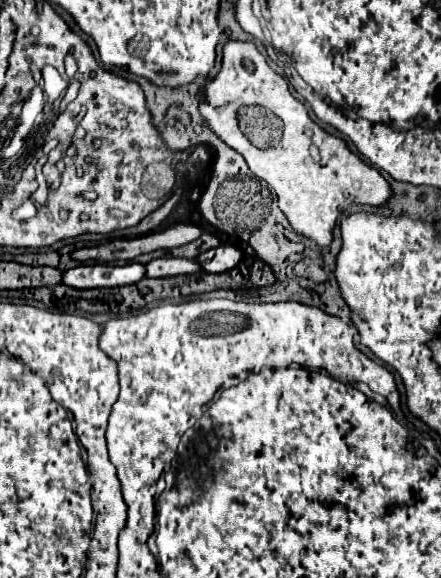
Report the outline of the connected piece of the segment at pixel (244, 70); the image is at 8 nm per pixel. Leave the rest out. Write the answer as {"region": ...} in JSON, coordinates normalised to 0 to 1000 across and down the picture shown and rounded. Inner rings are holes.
{"region":[[[519,69],[506,80],[501,121],[488,135],[469,138],[460,170],[465,173],[451,180],[451,194],[469,221],[478,221],[478,228],[556,273],[565,294],[624,329],[633,360],[660,391],[678,405],[714,415],[723,426],[751,422],[764,360],[773,360],[787,343],[828,346],[823,353],[837,356],[864,356],[882,346],[887,325],[873,308],[841,284],[828,284],[810,266],[800,266],[782,242],[741,232],[701,204],[692,180],[664,170],[651,138],[605,114],[574,73]],[[560,180],[601,183],[642,208],[642,239],[624,256],[587,260],[542,225],[537,190]]]}

